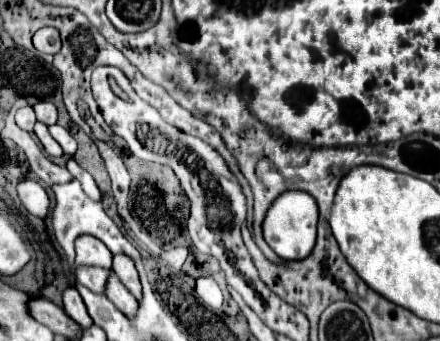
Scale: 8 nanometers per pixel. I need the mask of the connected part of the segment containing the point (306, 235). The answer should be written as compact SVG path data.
M289 190L285 194L279 194L277 202L273 202L273 206L269 208L269 214L265 214L263 238L281 260L299 260L305 258L315 246L317 220L319 220L319 210L315 198L301 190L297 192Z

